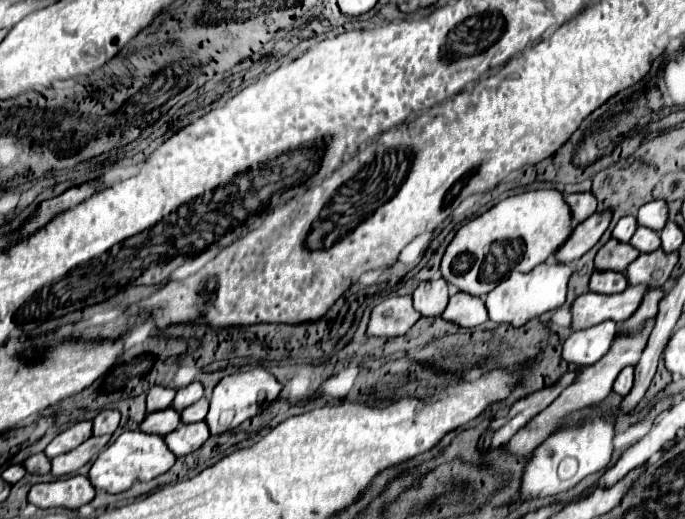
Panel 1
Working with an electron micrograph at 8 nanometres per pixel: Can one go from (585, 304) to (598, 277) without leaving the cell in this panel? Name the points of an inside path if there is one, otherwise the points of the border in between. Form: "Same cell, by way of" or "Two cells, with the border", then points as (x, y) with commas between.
Two cells, with the border (589, 291), (596, 292), (600, 295), (618, 294), (619, 292), (624, 292), (628, 288), (628, 285)

